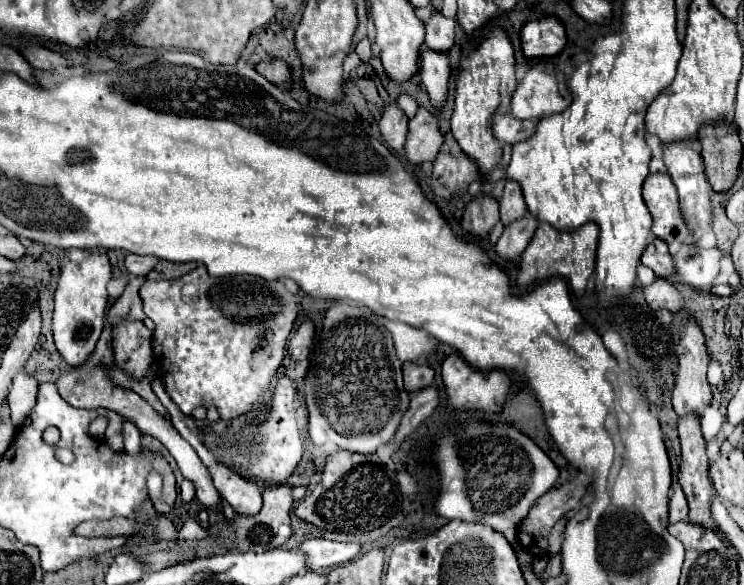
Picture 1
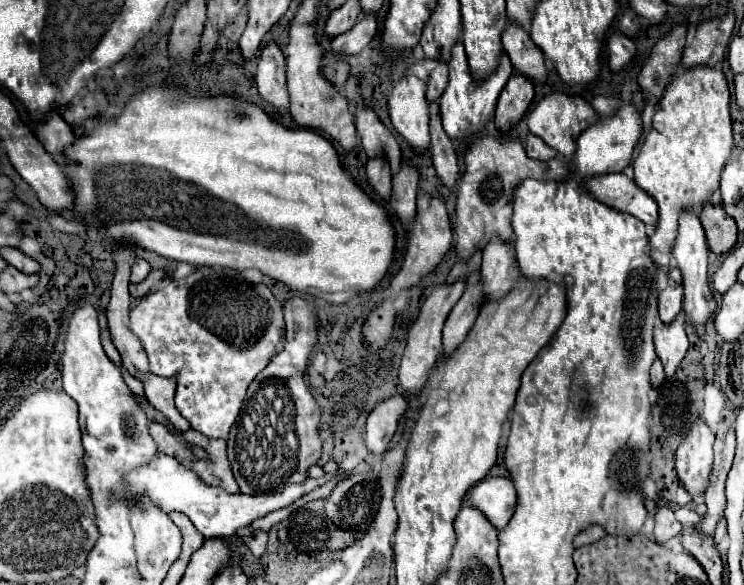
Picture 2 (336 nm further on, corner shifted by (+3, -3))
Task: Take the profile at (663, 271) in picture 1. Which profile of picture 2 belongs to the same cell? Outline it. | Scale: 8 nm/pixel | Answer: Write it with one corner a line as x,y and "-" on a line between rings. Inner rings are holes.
677,268
669,270
669,284
663,292
659,292
659,318
663,324
669,324
675,320
675,316
681,312
683,302
683,286
681,286
681,274

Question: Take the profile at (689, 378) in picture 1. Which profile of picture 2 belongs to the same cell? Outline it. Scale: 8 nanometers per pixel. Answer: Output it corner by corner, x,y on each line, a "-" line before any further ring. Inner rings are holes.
695,422
689,436
677,448
677,476
679,484
695,498
707,490
713,464
715,434
709,426

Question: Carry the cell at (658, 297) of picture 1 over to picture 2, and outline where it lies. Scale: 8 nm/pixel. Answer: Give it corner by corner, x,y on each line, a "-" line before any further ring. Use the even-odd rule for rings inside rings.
683,312
677,316
675,322
671,324
659,324
653,332
655,338
655,350
657,356
661,358
663,370
665,370
665,378
673,378
677,366
681,364
687,348
689,348
689,340
685,334
685,318

